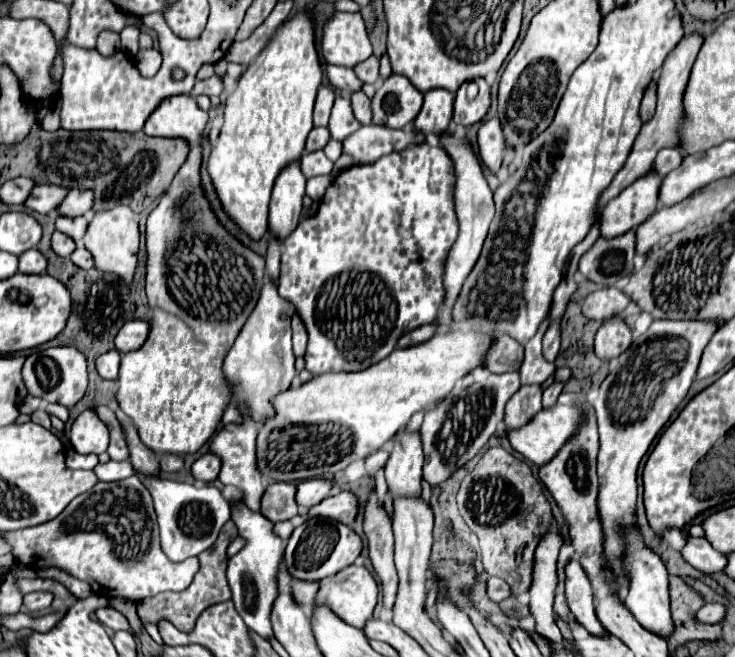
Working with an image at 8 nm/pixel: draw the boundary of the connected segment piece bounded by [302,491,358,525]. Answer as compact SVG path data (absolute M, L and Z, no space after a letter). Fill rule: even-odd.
M338 493L334 497L324 499L316 507L310 507L302 517L304 519L332 519L344 525L352 525L356 517L356 497L352 493Z

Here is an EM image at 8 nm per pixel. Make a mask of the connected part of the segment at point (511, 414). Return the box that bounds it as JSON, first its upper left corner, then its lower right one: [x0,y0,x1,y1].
[506,385,542,429]

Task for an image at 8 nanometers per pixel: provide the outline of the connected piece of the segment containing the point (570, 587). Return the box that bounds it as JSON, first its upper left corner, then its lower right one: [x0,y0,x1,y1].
[566,559,608,637]

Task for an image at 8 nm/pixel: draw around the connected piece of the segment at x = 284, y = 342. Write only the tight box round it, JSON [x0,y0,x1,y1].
[222,279,296,425]

